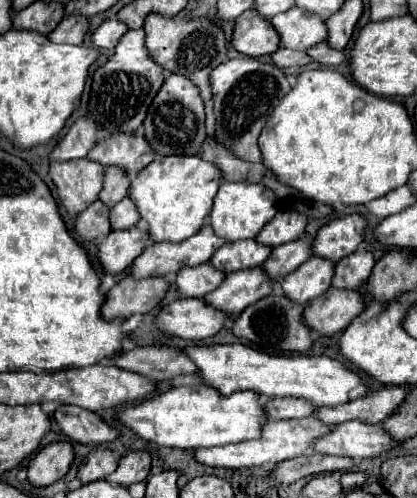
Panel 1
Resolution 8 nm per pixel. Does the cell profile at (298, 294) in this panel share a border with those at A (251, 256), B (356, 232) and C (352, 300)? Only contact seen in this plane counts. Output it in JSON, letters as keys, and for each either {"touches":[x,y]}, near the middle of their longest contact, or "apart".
{"A":"apart","B":{"touches":[325,257]},"C":{"touches":[317,296]}}

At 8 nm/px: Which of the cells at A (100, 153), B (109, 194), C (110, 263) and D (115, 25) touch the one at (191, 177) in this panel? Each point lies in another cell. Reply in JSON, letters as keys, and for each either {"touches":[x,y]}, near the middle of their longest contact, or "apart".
{"A":{"touches":[144,167]},"B":{"touches":[129,186]},"C":{"touches":[149,233]},"D":"apart"}

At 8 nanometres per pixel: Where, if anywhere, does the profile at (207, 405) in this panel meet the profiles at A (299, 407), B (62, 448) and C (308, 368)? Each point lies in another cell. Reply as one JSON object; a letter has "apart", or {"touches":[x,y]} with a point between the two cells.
{"A":{"touches":[265,409]},"B":"apart","C":{"touches":[233,392]}}

